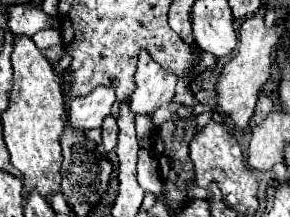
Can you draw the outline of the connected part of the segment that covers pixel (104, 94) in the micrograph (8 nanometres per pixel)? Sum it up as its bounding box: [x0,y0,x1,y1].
[69,86,115,130]

